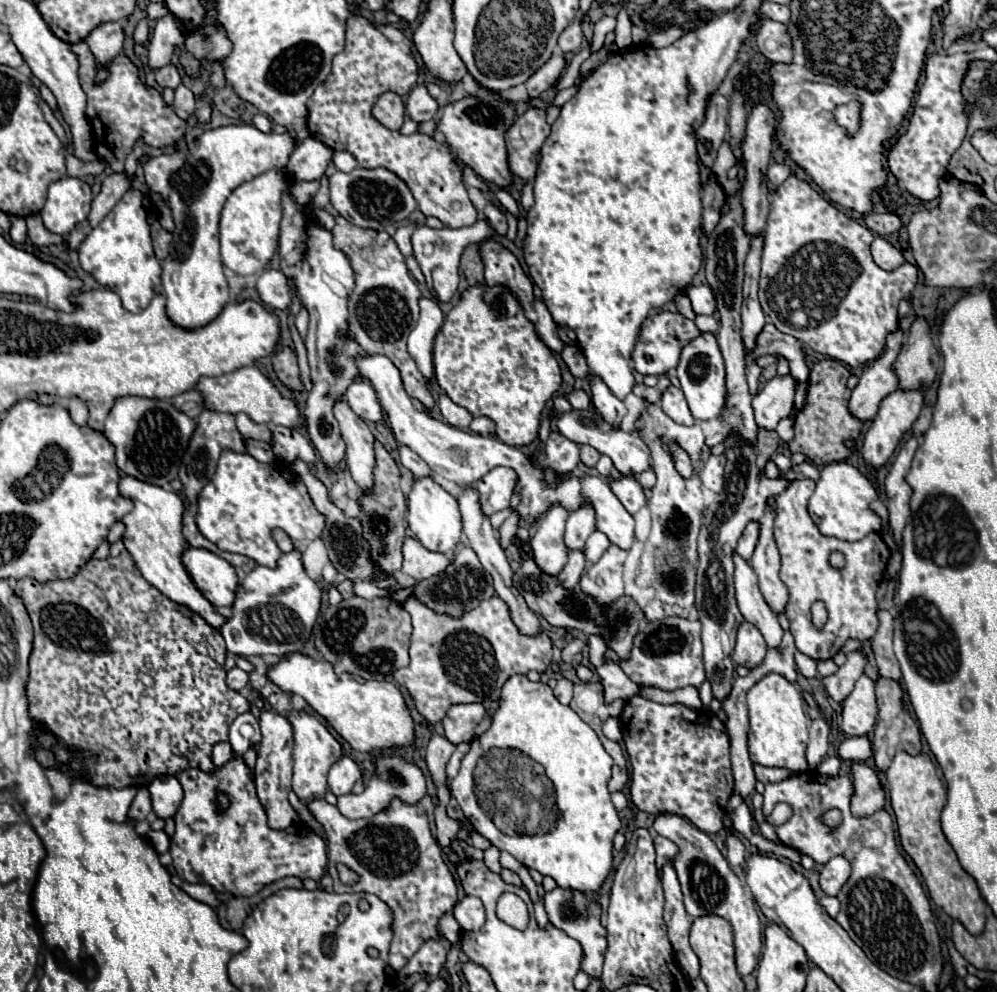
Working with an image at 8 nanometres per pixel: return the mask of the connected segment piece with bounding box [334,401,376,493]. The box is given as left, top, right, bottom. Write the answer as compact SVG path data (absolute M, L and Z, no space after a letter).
M340 401L334 405L334 415L340 423L342 437L348 445L346 463L348 463L350 475L364 493L370 493L374 483L374 467L376 467L376 459L374 459L376 439L368 429L368 425L348 407L346 401Z

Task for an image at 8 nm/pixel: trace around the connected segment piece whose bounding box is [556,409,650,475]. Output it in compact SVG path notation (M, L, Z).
M586 409L586 411L566 411L560 413L556 417L556 427L558 433L564 435L566 439L574 441L576 445L592 445L594 449L598 449L602 455L608 455L614 461L614 467L620 469L624 475L630 473L644 473L650 469L650 453L648 453L648 445L644 443L644 439L640 435L632 435L632 433L624 433L622 429L612 429L602 417L600 413L596 413L596 409Z

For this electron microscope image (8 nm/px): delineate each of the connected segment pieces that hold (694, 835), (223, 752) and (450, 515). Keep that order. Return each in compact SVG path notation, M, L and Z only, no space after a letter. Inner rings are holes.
M662 813L654 821L658 835L670 839L678 845L678 855L674 857L674 867L678 871L678 881L684 893L684 907L692 917L700 915L720 915L730 921L733 927L734 945L736 945L736 967L740 975L748 975L756 969L760 951L762 951L762 925L756 913L756 905L742 879L732 871L726 857L722 857L716 843L696 829L690 821L680 815Z
M219 742L214 745L212 750L212 761L218 768L226 764L233 756L234 753L229 743Z
M430 477L416 479L410 495L408 495L408 525L416 539L428 549L436 553L450 555L452 549L458 545L462 535L462 521L460 521L460 509L458 501L446 493L436 481Z

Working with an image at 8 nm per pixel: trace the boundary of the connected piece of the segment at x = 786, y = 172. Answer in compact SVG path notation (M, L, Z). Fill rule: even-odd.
M776 163L776 165L770 165L768 167L768 179L774 183L774 185L780 185L784 183L788 177L792 175L792 169L784 163Z

